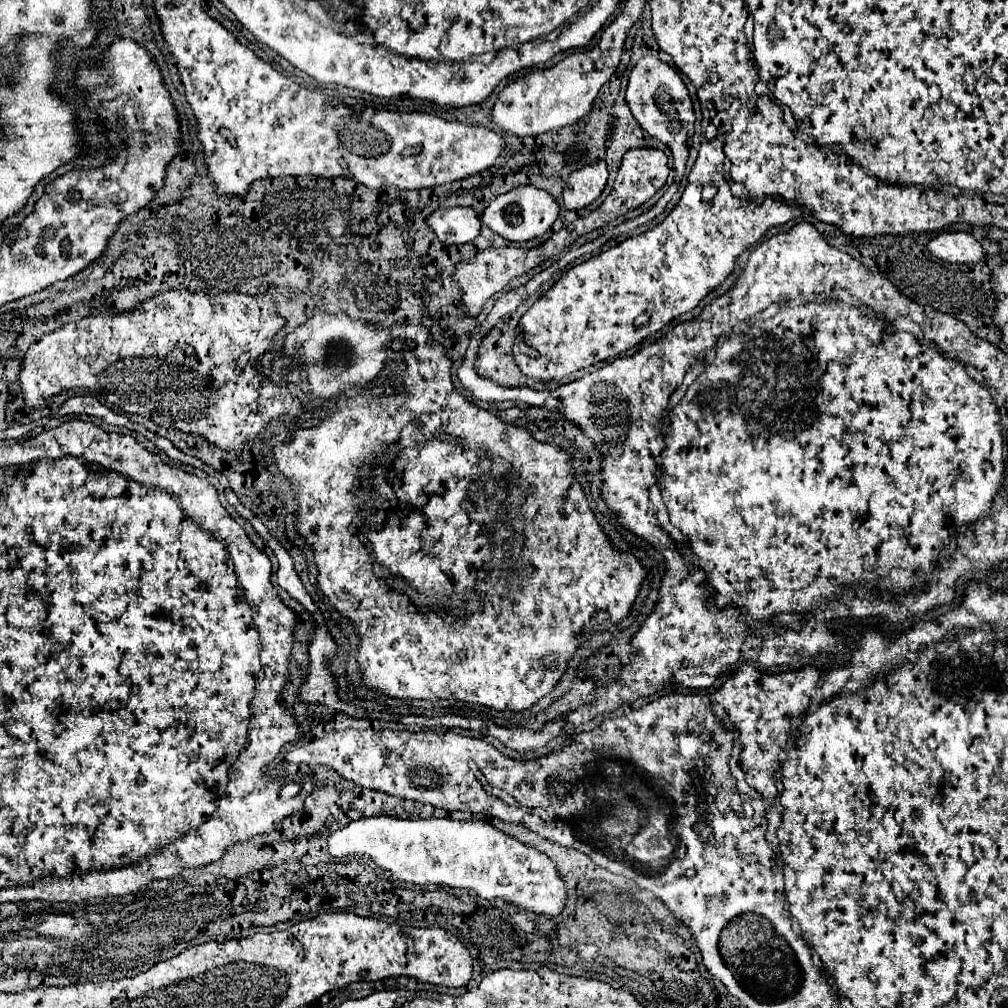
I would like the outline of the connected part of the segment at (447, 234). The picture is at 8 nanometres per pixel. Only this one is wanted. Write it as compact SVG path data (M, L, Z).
M443 208L427 216L427 226L445 244L467 244L481 232L481 220L473 208Z

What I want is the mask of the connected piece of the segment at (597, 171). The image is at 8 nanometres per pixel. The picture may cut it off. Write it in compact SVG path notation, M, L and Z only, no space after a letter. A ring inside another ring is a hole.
M603 160L575 170L563 188L565 208L581 210L589 206L593 200L599 198L605 184L607 184L607 164Z

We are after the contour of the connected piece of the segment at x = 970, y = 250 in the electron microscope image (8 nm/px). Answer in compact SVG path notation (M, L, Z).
M943 232L927 248L933 256L953 264L977 264L983 260L983 246L965 232Z

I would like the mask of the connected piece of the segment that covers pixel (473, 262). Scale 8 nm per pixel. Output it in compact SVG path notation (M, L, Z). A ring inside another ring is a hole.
M567 226L559 232L555 232L545 244L537 246L537 248L531 248L531 250L525 250L525 248L487 248L487 250L481 250L477 252L469 262L459 262L455 266L455 274L453 274L453 280L459 284L461 288L461 296L459 296L459 306L469 314L469 316L477 316L481 312L481 306L495 294L504 289L515 289L520 285L524 284L526 279L523 278L527 276L530 270L539 266L541 262L561 254L577 236L579 232L575 234L577 226Z

